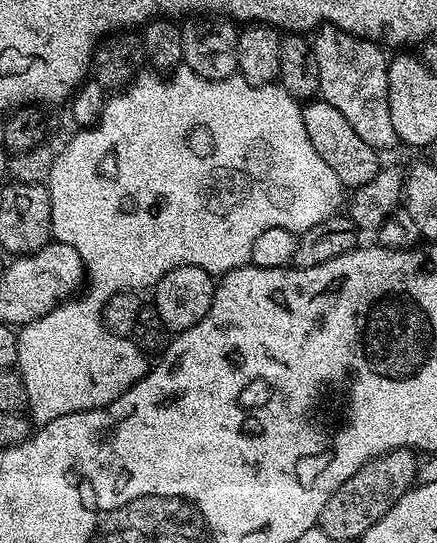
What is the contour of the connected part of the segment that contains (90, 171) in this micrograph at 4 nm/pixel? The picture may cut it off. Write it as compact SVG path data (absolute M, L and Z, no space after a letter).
M187 66L176 68L168 77L161 73L142 73L128 87L110 94L105 100L105 108L101 120L93 127L78 130L77 136L66 145L54 158L53 168L49 174L48 188L51 197L52 238L59 243L71 245L79 253L85 266L87 282L79 297L74 297L60 303L51 313L39 317L35 321L24 324L17 331L19 341L19 357L16 370L27 389L28 414L37 425L49 423L55 417L63 417L67 413L79 413L87 409L99 409L111 405L115 397L123 397L131 385L138 383L147 370L146 352L140 351L132 338L116 335L105 328L103 312L105 302L115 297L121 291L144 292L156 287L164 275L171 269L183 265L201 267L208 275L220 277L237 267L246 266L251 257L251 249L255 246L259 233L264 233L268 227L281 229L304 229L311 225L319 225L319 221L327 221L338 214L343 203L343 188L339 177L335 177L335 169L315 153L315 145L311 145L311 137L307 137L307 128L303 125L302 104L291 98L277 83L268 83L256 87L246 81L241 75L232 75L226 79L204 79Z

